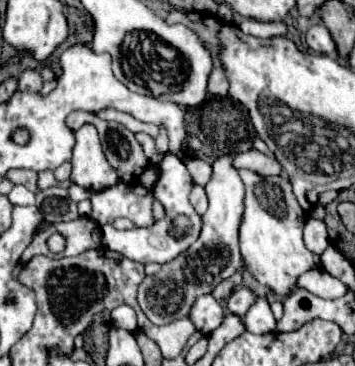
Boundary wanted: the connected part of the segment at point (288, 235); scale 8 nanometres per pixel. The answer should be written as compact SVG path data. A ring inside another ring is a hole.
M239 170L239 174L247 190L245 214L239 230L241 256L247 270L257 282L261 282L279 296L287 296L297 286L297 278L301 274L313 268L321 268L321 256L311 254L303 242L303 226L307 216L297 204L291 184L285 176L263 178L251 170Z

